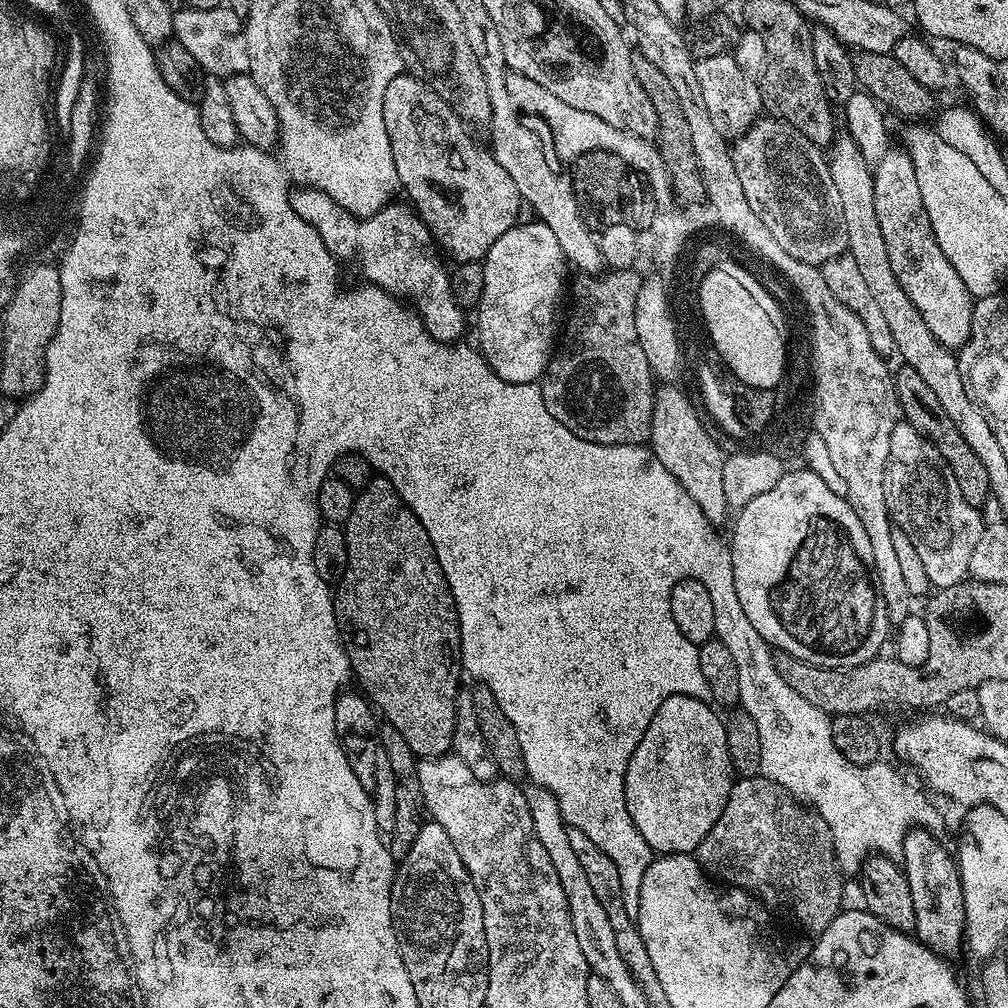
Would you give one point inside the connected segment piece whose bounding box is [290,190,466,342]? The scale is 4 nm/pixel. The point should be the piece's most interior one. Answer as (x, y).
(396, 252)

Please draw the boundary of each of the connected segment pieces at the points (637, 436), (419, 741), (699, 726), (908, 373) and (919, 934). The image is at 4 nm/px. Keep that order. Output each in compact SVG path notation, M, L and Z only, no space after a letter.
M608 270L603 274L580 274L577 280L570 284L570 300L572 296L572 309L568 312L568 325L563 325L562 339L553 351L552 361L539 381L540 393L546 402L546 410L566 426L578 438L586 438L595 444L643 444L649 443L652 434L652 419L654 418L654 402L656 401L657 381L652 375L650 362L646 362L646 354L642 354L642 346L638 342L638 330L634 330L634 312L636 310L636 292L639 291L642 280L635 276L632 270Z
M373 475L372 480L365 488L356 492L356 501L347 524L343 525L346 546L348 547L348 561L346 574L342 574L342 582L335 585L332 605L336 611L336 624L340 627L340 641L348 655L351 671L360 679L359 687L369 701L378 709L379 715L384 716L392 723L392 728L404 739L404 744L416 755L416 758L430 756L443 756L452 752L452 739L454 738L454 718L456 717L456 700L462 691L460 676L462 665L460 662L460 623L456 613L456 603L450 594L450 586L442 574L442 566L438 566L434 546L430 542L430 534L418 522L416 515L406 506L402 493L400 493L384 476Z
M666 698L650 718L642 742L630 754L624 779L626 810L630 810L638 834L646 838L653 853L695 853L702 838L714 830L714 822L722 818L734 773L726 750L724 720L719 714L708 700Z
M901 363L899 367L900 369L895 369L894 379L903 423L918 430L918 434L927 438L936 447L938 454L942 454L946 466L950 466L954 474L954 482L958 482L958 490L962 490L962 498L966 498L966 502L971 504L983 505L983 500L987 501L992 491L990 477L986 474L986 466L982 466L978 454L970 450L966 438L962 438L958 426L950 418L950 414L946 414L944 407L938 403L934 390L930 390L930 385L918 375L918 370L914 370L905 363Z
M919 826L904 840L902 867L910 882L910 898L914 898L915 937L929 950L945 958L952 958L966 944L968 911L964 908L964 895L957 861L940 845L941 841L926 828Z

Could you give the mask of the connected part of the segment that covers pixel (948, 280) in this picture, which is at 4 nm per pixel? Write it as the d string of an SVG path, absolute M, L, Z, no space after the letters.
M900 146L889 147L874 166L873 180L874 210L877 211L894 276L898 278L902 290L906 290L910 302L918 306L918 314L922 314L930 334L934 334L942 346L959 350L971 336L974 297L970 290L966 290L966 282L958 276L957 270L934 238L908 152Z

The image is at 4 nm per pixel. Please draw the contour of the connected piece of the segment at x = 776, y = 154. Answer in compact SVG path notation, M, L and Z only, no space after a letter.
M767 114L761 115L759 120L739 133L735 140L731 145L734 170L738 170L742 190L746 193L746 202L750 202L754 214L758 214L762 222L766 222L766 230L774 234L782 250L798 258L798 262L817 266L845 255L848 251L848 234L842 214L842 201L837 187L834 186L834 178L830 178L828 158L821 145L810 142L810 138L806 138L802 130L794 130L790 122L775 120Z

